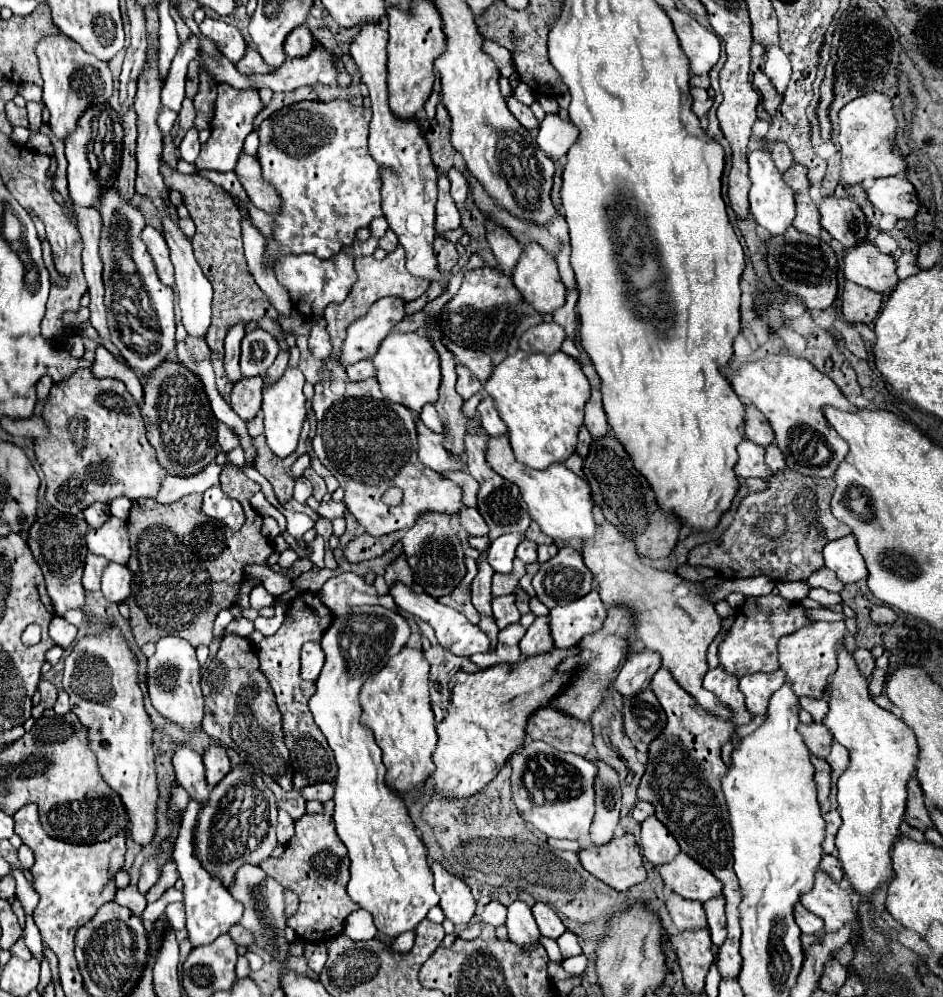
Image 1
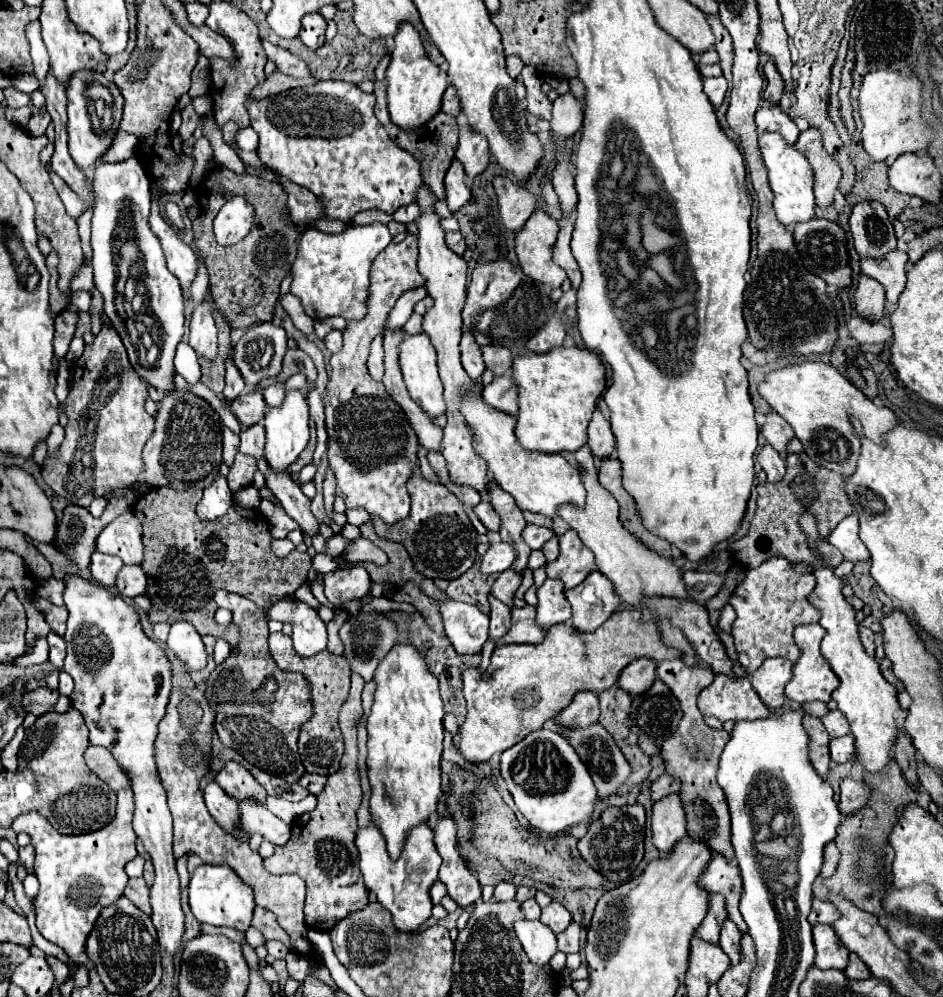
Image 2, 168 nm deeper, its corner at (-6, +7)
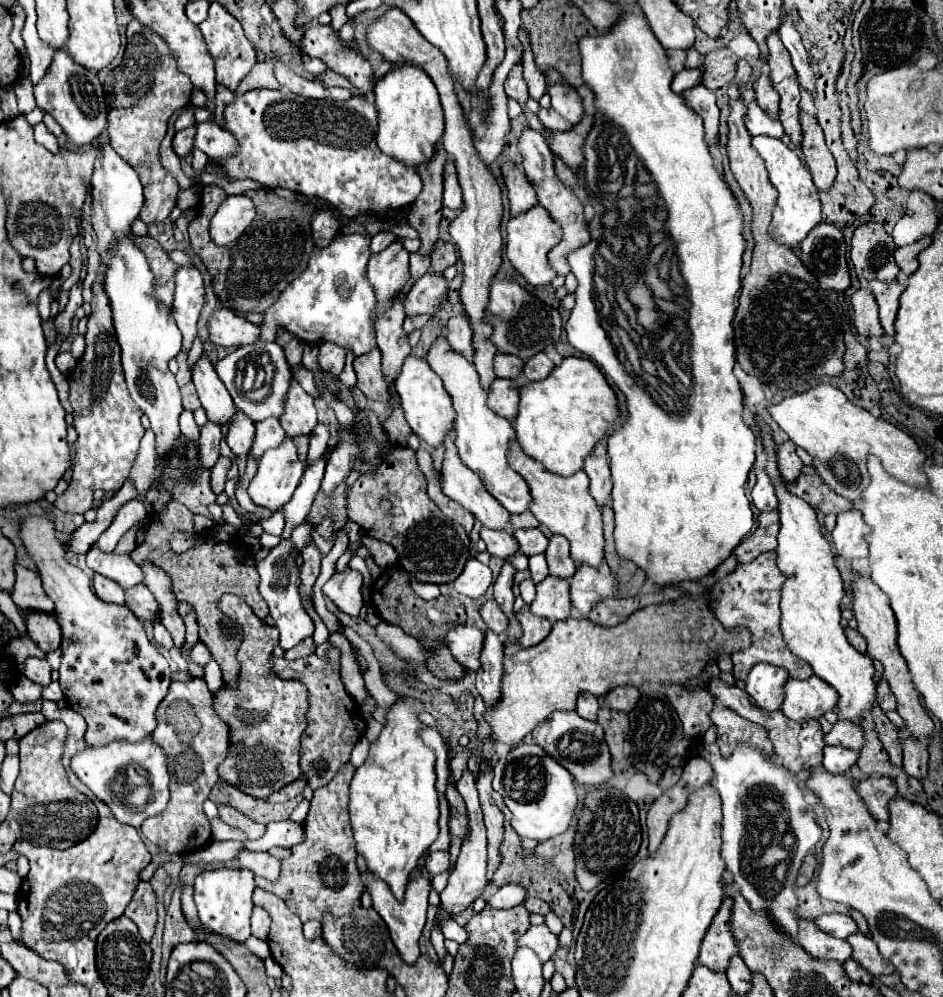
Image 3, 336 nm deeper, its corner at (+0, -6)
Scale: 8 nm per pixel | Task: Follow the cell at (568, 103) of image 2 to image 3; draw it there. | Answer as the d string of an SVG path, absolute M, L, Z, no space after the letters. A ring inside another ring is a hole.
M552 85L548 89L548 95L552 97L552 107L572 125L576 125L582 119L582 101L576 95L576 91L572 87L564 87L564 85Z

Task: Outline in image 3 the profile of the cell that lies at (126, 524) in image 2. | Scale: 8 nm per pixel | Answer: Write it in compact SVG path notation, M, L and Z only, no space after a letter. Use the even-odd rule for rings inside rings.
M90 549L86 555L86 563L92 571L110 577L120 587L128 589L144 581L142 569L132 561L130 553L104 553L100 549Z

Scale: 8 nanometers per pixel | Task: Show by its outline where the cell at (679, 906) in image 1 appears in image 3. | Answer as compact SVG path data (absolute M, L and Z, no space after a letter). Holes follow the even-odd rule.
M722 901L700 945L698 961L710 967L712 971L726 971L730 953L738 953L734 939L730 937L728 917L730 917L730 901Z

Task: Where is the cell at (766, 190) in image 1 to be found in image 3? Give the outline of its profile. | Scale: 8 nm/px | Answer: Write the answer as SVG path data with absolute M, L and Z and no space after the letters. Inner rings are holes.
M758 135L758 137L752 137L752 147L762 157L770 183L778 191L778 201L776 201L774 217L770 223L770 235L778 243L790 249L798 249L800 241L820 223L820 199L818 199L818 191L814 189L812 175L800 161L800 157L794 151L790 151L780 139Z

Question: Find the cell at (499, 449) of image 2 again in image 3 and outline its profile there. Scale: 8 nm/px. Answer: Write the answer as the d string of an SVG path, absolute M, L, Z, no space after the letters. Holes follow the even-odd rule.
M436 341L432 349L428 351L428 365L442 379L444 389L452 397L454 411L456 411L456 419L454 419L456 447L458 447L462 463L470 467L476 475L480 475L484 487L490 491L490 495L494 495L500 501L500 505L508 513L512 515L526 513L530 509L532 493L524 477L520 477L508 465L510 443L516 439L514 425L508 419L498 417L494 411L488 409L486 391L480 387L474 365L470 365L464 357L458 357L458 353L454 353L448 345L442 345L442 341Z

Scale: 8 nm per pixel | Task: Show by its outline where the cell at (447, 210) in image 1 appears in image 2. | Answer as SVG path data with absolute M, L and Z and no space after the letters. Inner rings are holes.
M452 160L452 166L446 172L446 202L452 212L460 210L470 200L470 188L466 186L466 172L458 160Z

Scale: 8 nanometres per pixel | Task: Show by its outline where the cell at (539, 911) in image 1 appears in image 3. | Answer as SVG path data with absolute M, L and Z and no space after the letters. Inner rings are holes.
M538 925L538 927L530 927L520 939L518 939L520 947L530 947L542 963L550 961L552 955L558 949L558 939L556 935L546 927L546 925Z

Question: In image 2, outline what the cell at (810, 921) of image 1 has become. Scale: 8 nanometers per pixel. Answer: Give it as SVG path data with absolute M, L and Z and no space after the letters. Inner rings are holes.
M818 898L812 900L812 912L810 912L810 916L808 916L810 924L820 924L820 922L832 924L832 922L838 920L838 918L840 918L840 912L838 912L838 908L836 908L832 902L828 902L828 900L818 900Z

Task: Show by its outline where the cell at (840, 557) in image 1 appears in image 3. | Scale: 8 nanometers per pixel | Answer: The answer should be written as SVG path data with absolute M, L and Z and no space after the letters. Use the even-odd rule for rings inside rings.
M856 509L838 515L836 527L832 531L832 541L834 541L836 553L848 561L868 557L866 543L862 541L864 535L866 535L866 523L856 513Z

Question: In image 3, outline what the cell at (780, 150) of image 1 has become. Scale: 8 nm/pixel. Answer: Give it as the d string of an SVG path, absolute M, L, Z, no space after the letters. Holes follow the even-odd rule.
M748 101L748 115L746 115L746 129L750 135L770 135L770 137L784 137L784 129L778 119L764 113L754 101Z

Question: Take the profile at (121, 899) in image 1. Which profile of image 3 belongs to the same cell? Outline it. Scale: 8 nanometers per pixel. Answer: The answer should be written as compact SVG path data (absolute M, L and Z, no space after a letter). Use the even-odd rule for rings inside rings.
M140 881L136 885L134 897L128 903L124 915L130 917L138 925L138 931L144 937L144 941L152 939L152 933L156 927L156 899L154 899L154 891L150 883Z

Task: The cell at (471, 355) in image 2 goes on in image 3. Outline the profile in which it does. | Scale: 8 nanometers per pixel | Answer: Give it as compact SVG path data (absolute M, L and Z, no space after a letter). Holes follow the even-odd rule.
M454 313L446 323L448 343L450 347L466 357L470 363L474 363L474 347L472 347L472 327L468 323L468 317L462 313Z

